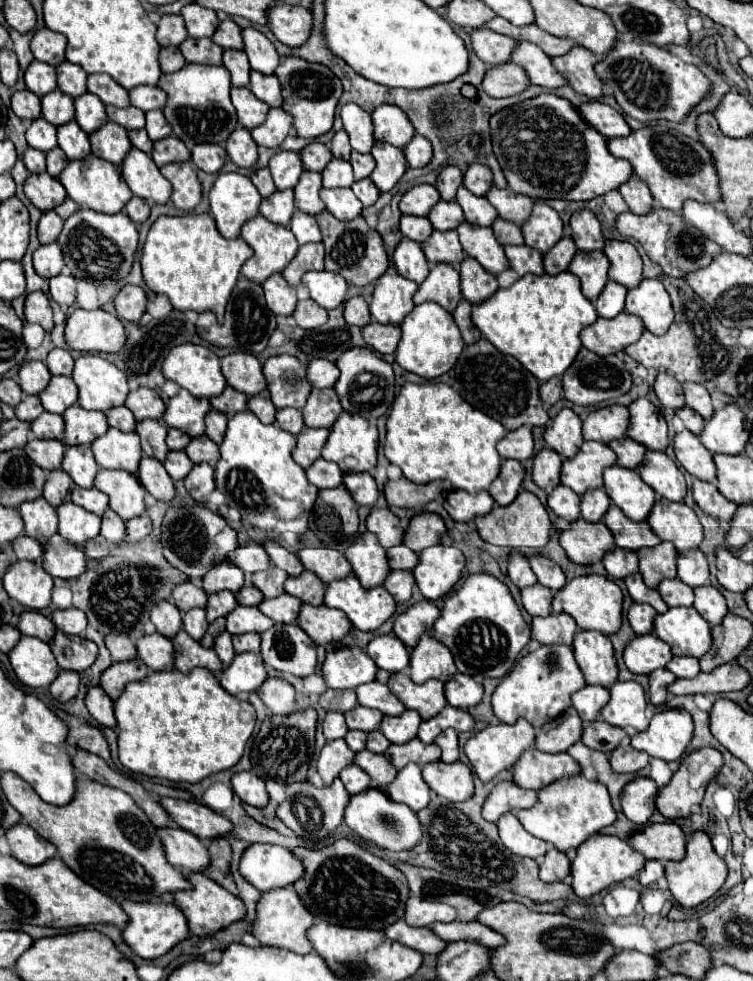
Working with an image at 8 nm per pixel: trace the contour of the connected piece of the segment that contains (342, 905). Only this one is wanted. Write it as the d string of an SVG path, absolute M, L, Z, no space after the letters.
M337 840L319 850L295 848L291 854L295 854L305 868L303 878L293 882L293 886L307 910L311 910L317 920L349 928L381 930L403 918L409 896L405 876L395 866L373 856L355 842Z

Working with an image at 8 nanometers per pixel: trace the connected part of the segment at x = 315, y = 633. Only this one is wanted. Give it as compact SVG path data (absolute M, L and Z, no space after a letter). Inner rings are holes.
M303 604L297 624L309 634L309 638L315 644L329 644L329 642L339 642L347 636L351 630L351 622L347 614L341 610L329 608L329 606L309 606Z

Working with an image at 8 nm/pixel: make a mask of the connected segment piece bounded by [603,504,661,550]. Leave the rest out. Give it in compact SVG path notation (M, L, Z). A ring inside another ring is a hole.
M615 504L609 506L605 514L605 524L615 536L615 544L625 550L639 550L639 548L653 548L661 542L661 538L647 526L647 522L633 522L629 520L623 510Z

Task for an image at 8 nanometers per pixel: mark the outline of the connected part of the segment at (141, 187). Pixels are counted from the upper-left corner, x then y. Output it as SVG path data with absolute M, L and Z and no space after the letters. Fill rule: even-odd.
M131 148L121 164L121 174L131 192L153 204L167 204L171 198L171 182L163 178L149 154Z

